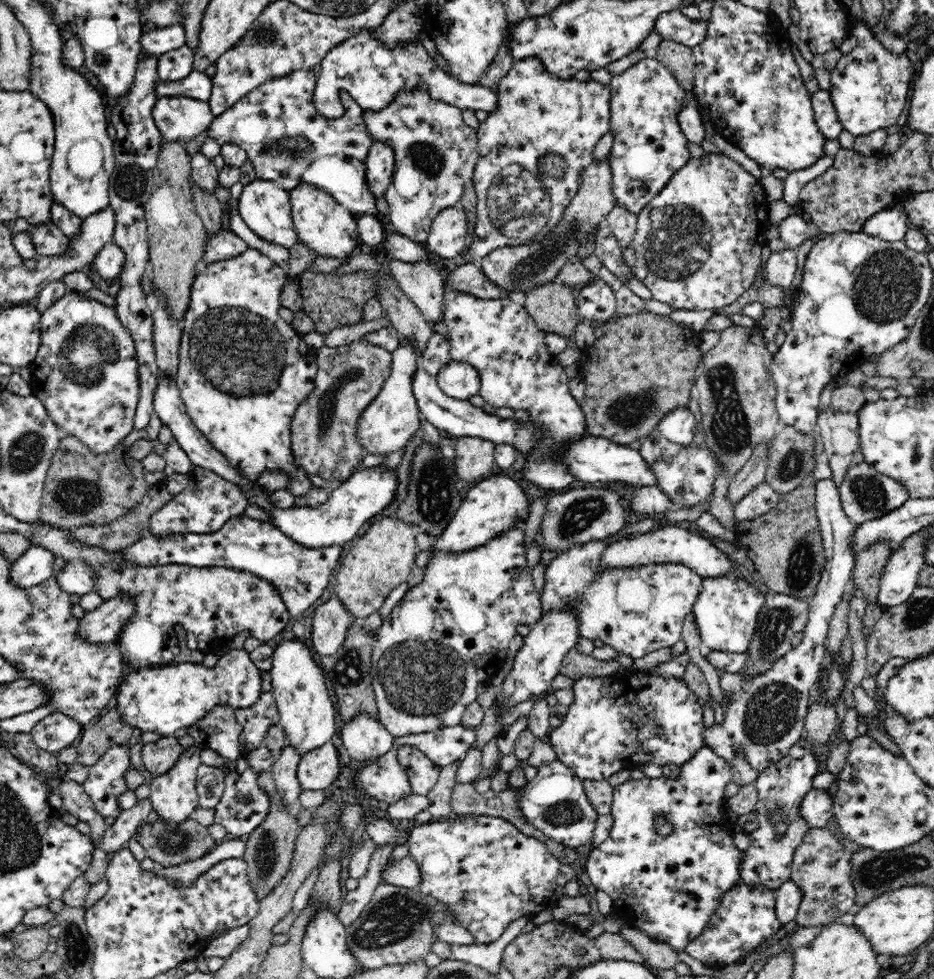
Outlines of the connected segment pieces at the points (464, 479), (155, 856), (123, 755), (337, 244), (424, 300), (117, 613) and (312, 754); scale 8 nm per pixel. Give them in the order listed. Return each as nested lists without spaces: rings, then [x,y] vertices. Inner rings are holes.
[[[459,437],[453,454],[461,485],[485,478],[495,466],[495,446],[496,443],[480,437]]]
[[[191,816],[180,822],[162,819],[162,817],[151,822],[146,818],[139,822],[135,835],[138,844],[146,851],[146,856],[160,867],[192,862],[205,856],[209,848],[215,846],[215,840],[208,834],[207,827],[202,826]]]
[[[128,744],[110,748],[94,766],[90,766],[88,777],[81,784],[86,794],[90,797],[90,800],[94,803],[96,812],[103,817],[113,816],[116,818],[121,812],[116,806],[116,797],[127,789],[123,774],[124,770],[129,766],[129,749]]]
[[[302,182],[289,190],[291,215],[301,244],[318,252],[320,256],[344,257],[355,254],[360,246],[357,215],[316,185]]]
[[[422,259],[418,262],[390,262],[392,276],[404,294],[420,309],[428,323],[442,319],[445,288],[442,271],[436,261]]]
[[[129,592],[116,594],[98,609],[88,611],[80,620],[79,634],[93,644],[116,641],[135,616],[137,601]]]
[[[330,740],[300,757],[296,778],[303,790],[324,790],[338,777],[342,761],[337,746],[334,740]]]

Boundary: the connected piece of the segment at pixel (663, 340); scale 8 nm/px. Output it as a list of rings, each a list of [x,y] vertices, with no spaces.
[[[644,309],[638,314],[617,315],[596,326],[595,336],[594,344],[584,350],[579,361],[584,370],[582,383],[585,393],[578,401],[585,416],[588,435],[630,445],[652,432],[667,412],[687,406],[690,394],[695,393],[693,376],[700,358],[697,347],[700,332],[670,319],[668,315],[653,314]]]

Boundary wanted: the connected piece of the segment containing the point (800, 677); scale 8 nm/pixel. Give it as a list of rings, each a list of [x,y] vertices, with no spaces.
[[[829,480],[814,482],[816,487],[816,514],[822,531],[826,566],[818,584],[816,593],[809,599],[810,613],[808,623],[803,630],[804,638],[796,648],[792,648],[788,654],[778,658],[772,666],[757,675],[744,675],[718,670],[720,690],[727,698],[726,706],[718,704],[718,716],[715,724],[704,726],[702,731],[703,746],[712,749],[718,756],[732,761],[739,754],[752,768],[757,771],[764,770],[769,764],[788,755],[788,749],[792,744],[802,744],[805,730],[805,717],[809,714],[811,695],[815,684],[820,677],[820,668],[826,656],[826,641],[836,604],[840,604],[844,592],[853,581],[855,566],[854,540],[858,525],[853,523],[844,512],[838,488]]]

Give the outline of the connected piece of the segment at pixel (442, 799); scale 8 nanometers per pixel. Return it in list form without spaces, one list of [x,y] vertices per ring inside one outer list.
[[[456,763],[443,766],[439,770],[438,782],[435,782],[430,794],[427,796],[430,801],[427,810],[434,819],[444,819],[453,816],[450,796],[452,796],[456,783],[456,772]]]

